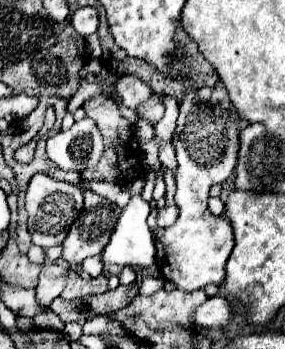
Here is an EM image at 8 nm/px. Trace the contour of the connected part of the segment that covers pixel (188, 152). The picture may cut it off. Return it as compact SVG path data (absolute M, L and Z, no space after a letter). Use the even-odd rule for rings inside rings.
M194 90L190 94L184 96L182 104L180 104L180 116L178 116L178 130L174 136L174 150L176 150L176 160L178 160L178 172L176 172L176 206L180 208L180 216L178 220L169 228L157 227L154 234L154 242L156 242L156 260L160 264L162 274L166 276L166 280L174 282L176 288L192 292L192 290L200 290L208 284L216 284L220 286L224 280L224 272L226 272L226 262L228 256L234 248L234 234L232 234L232 226L228 220L214 216L206 202L208 202L208 190L212 184L224 182L236 168L238 162L238 128L240 128L240 118L236 116L234 110L224 112L216 106L210 104L194 104Z

